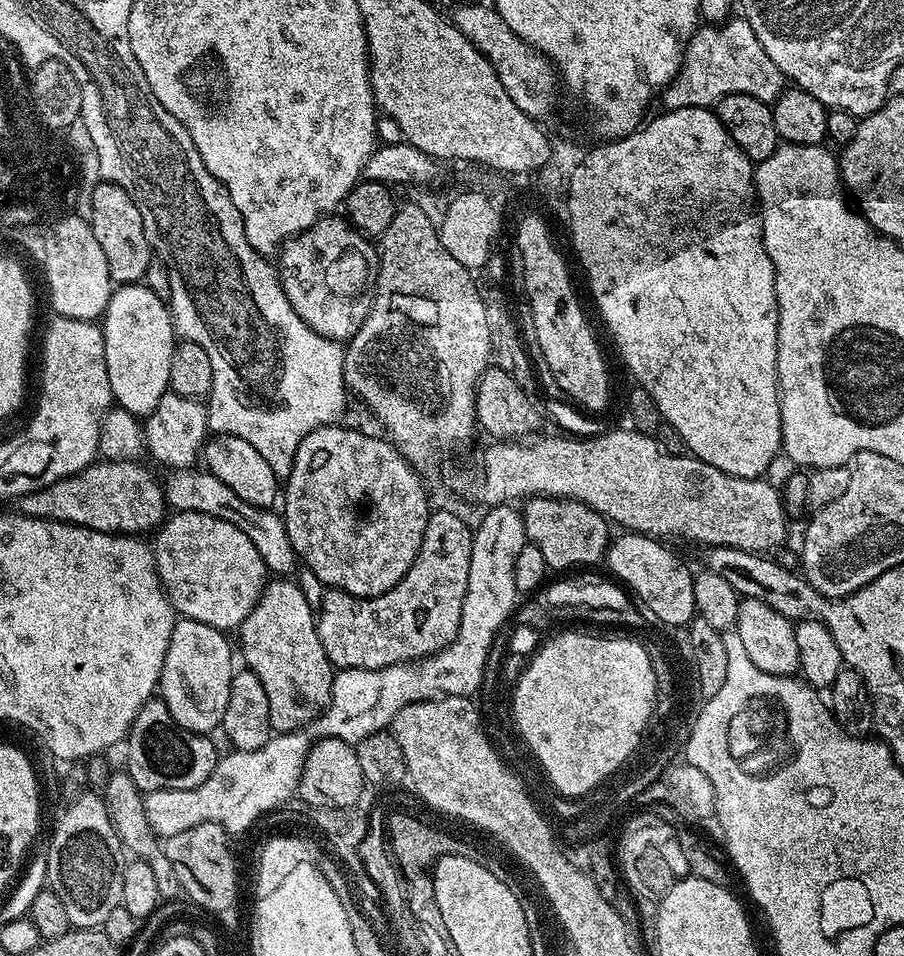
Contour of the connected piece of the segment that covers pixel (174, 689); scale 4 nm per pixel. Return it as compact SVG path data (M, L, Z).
M191 618L177 619L170 634L166 662L162 662L160 671L158 696L170 710L174 722L191 732L212 734L223 725L234 675L232 648L224 636L227 635L221 629Z

